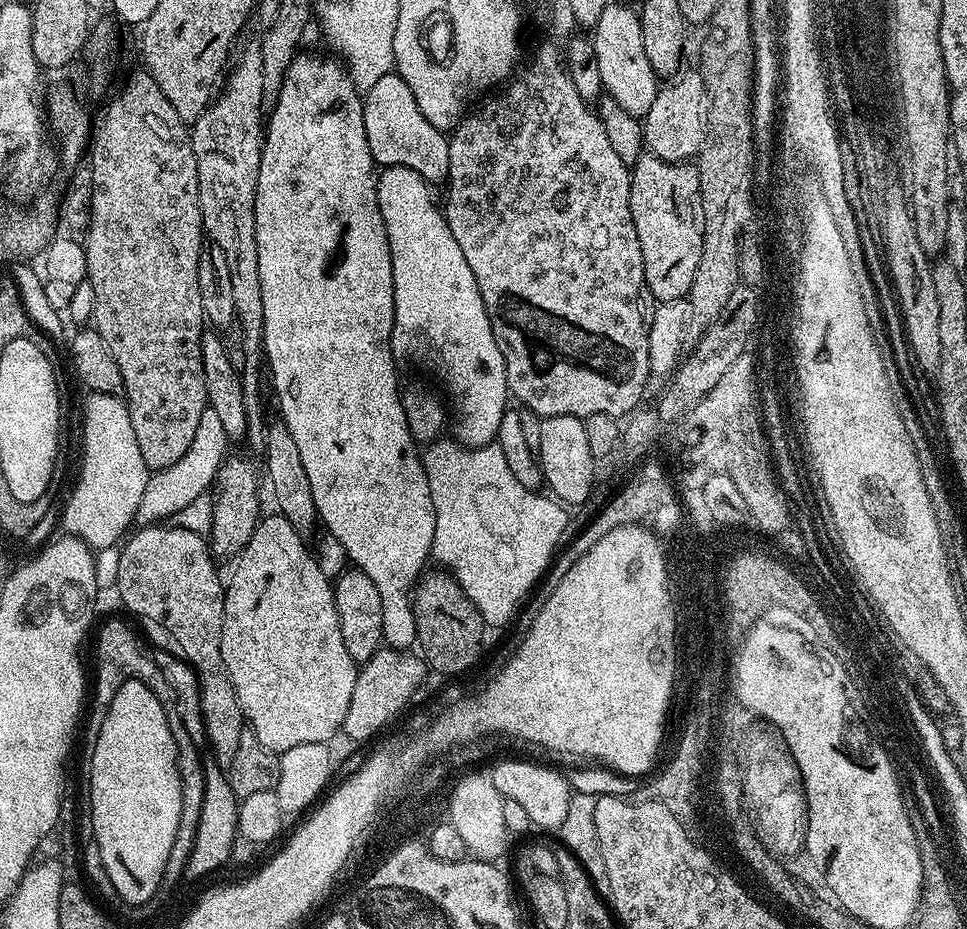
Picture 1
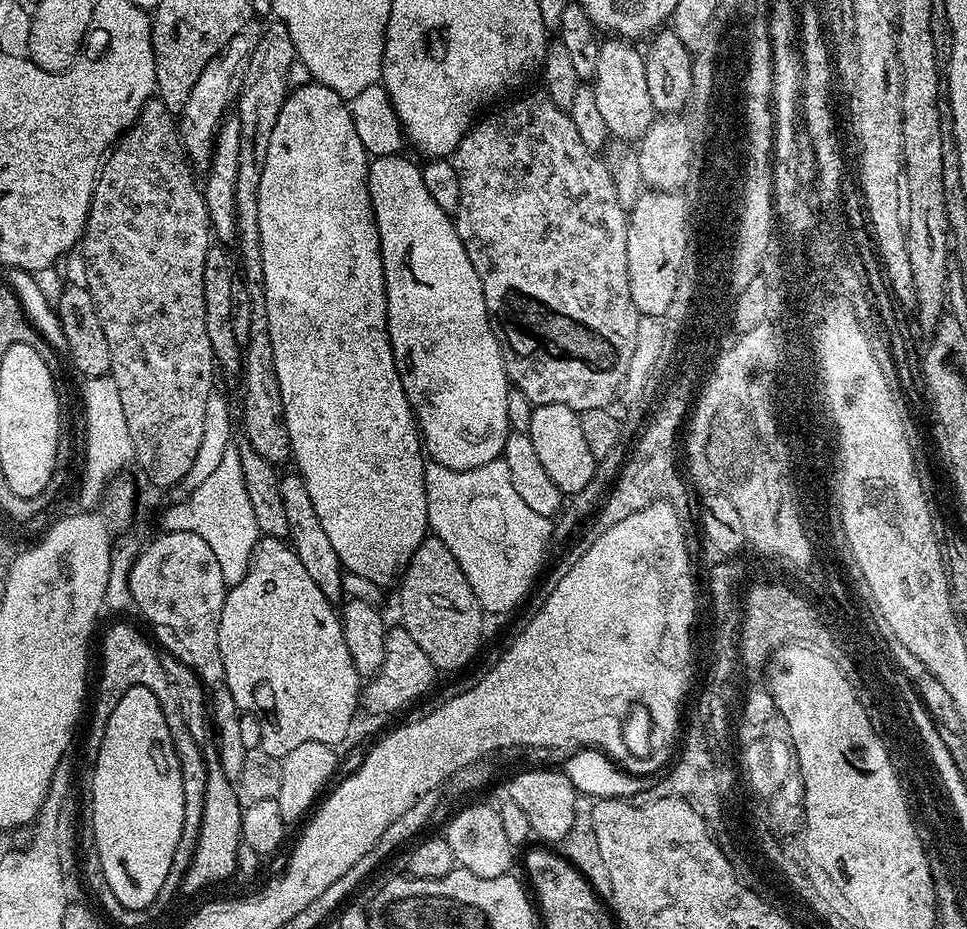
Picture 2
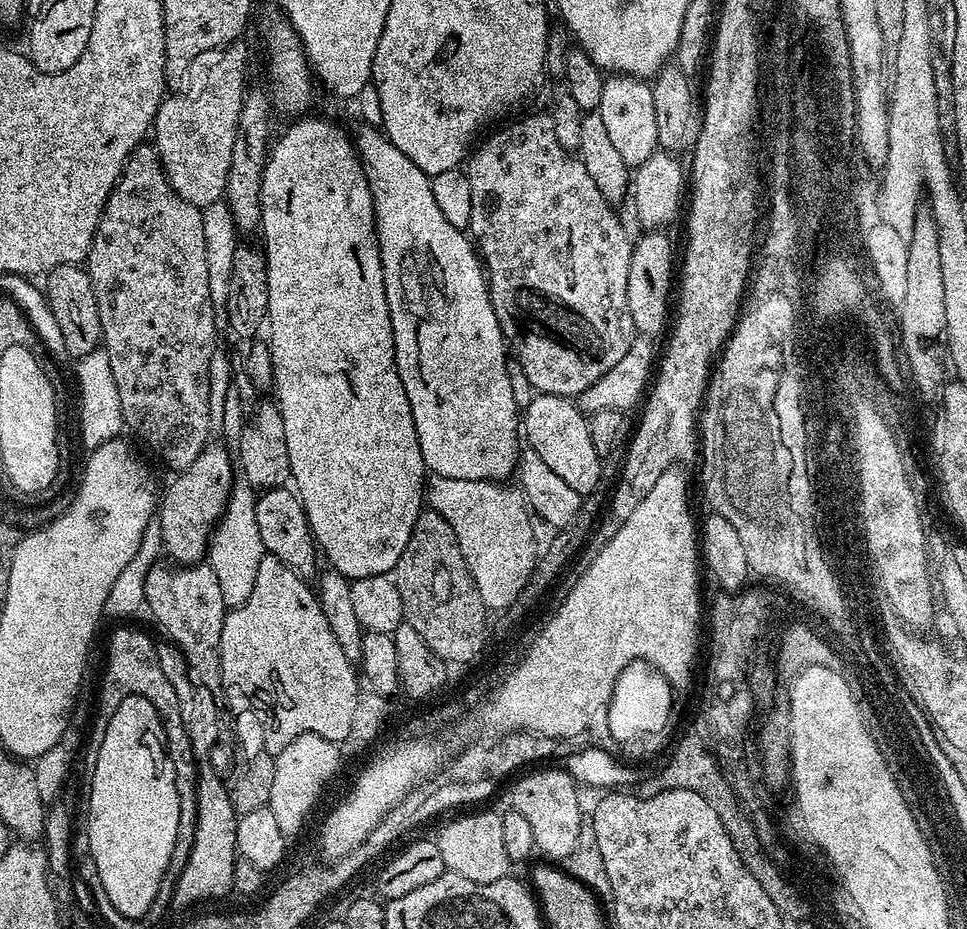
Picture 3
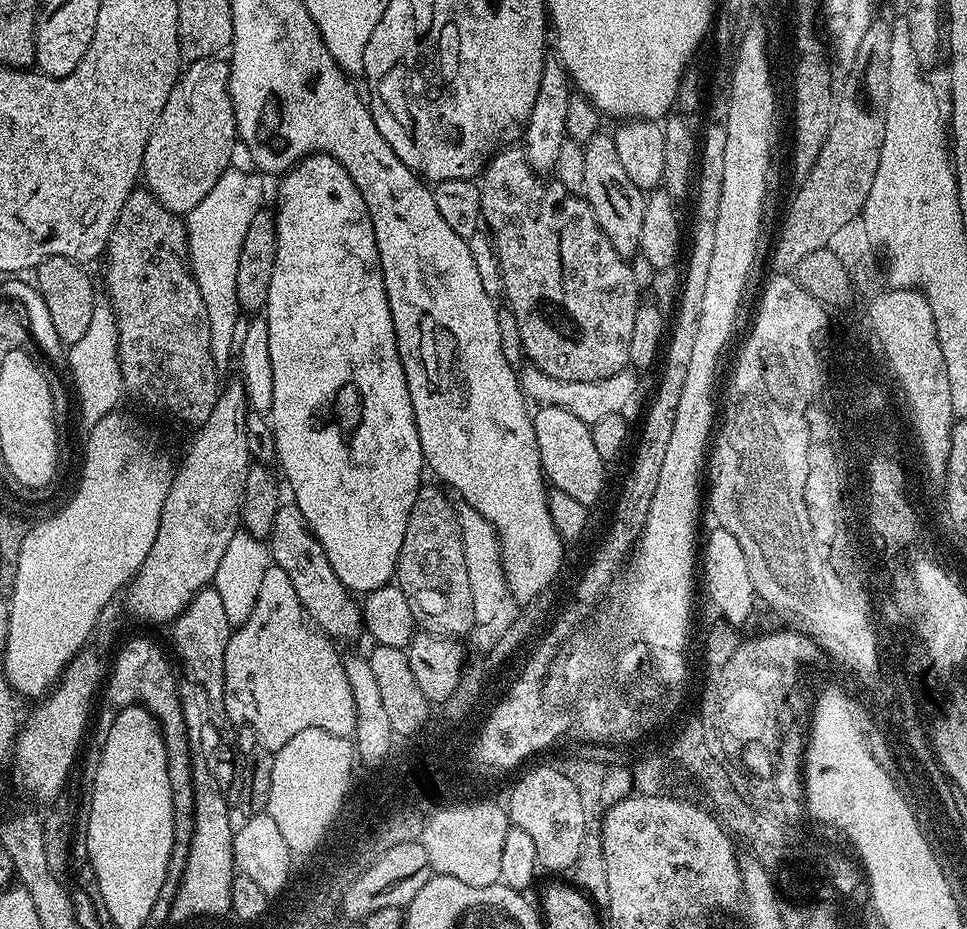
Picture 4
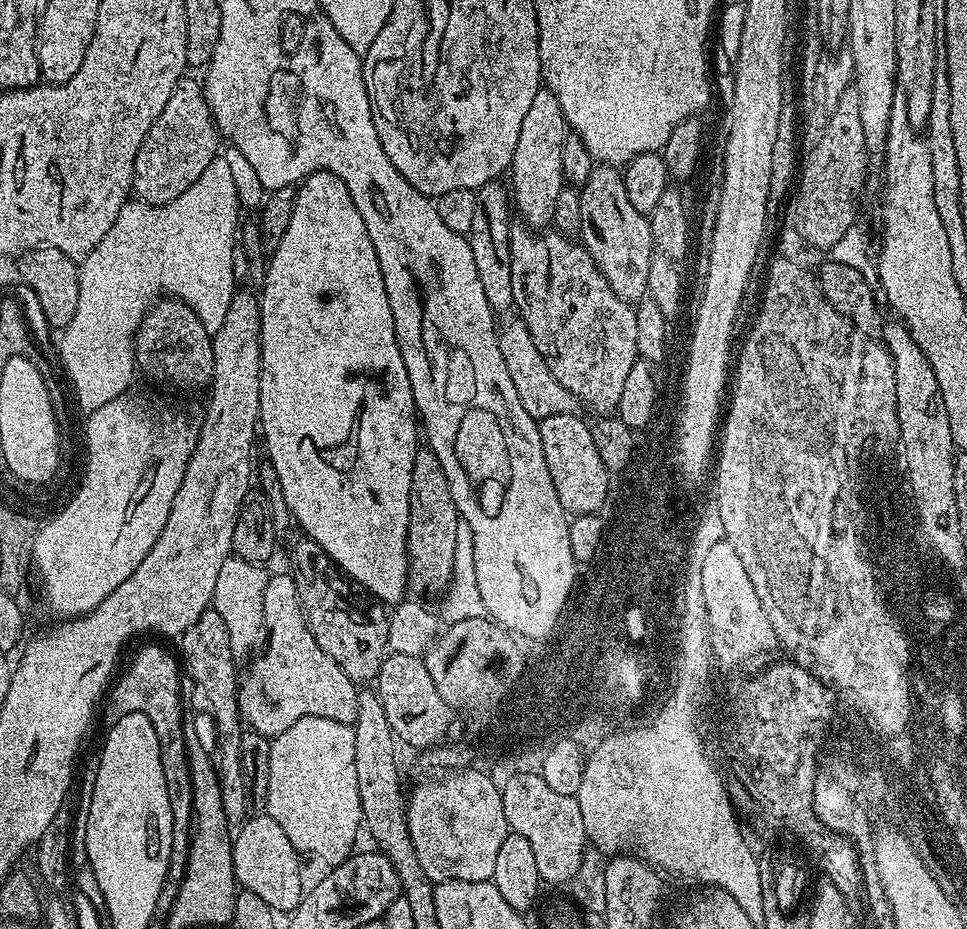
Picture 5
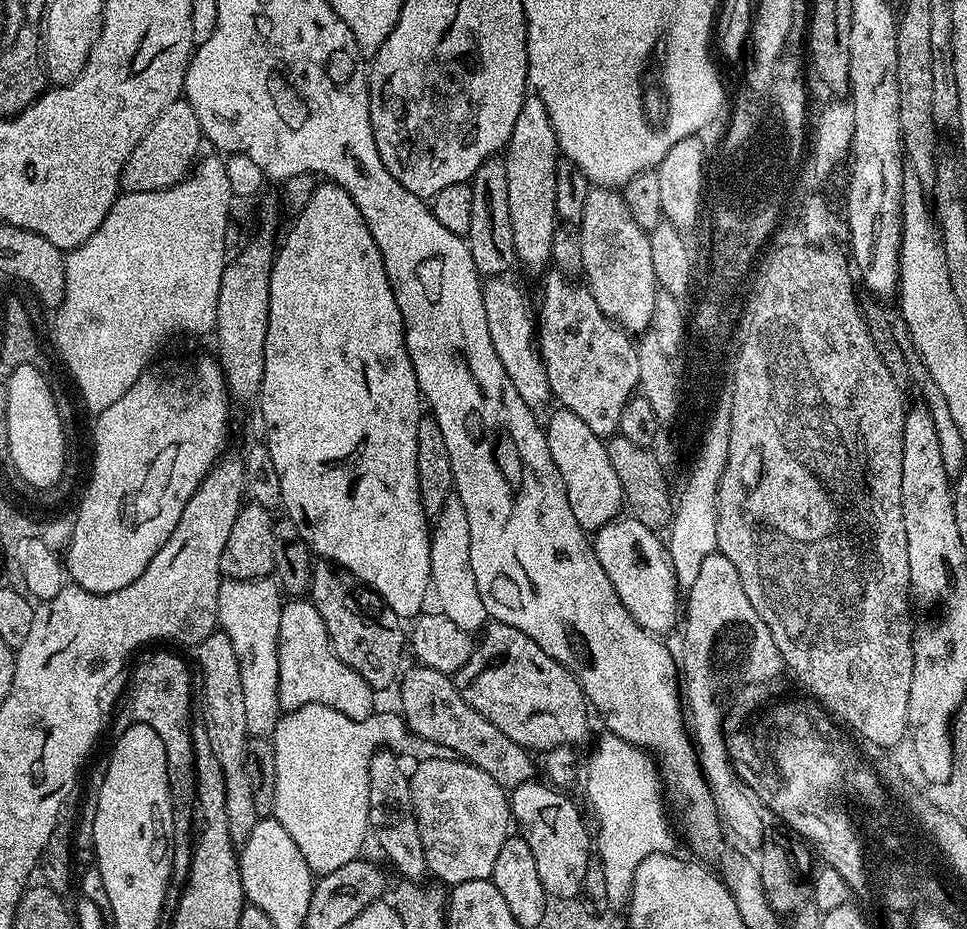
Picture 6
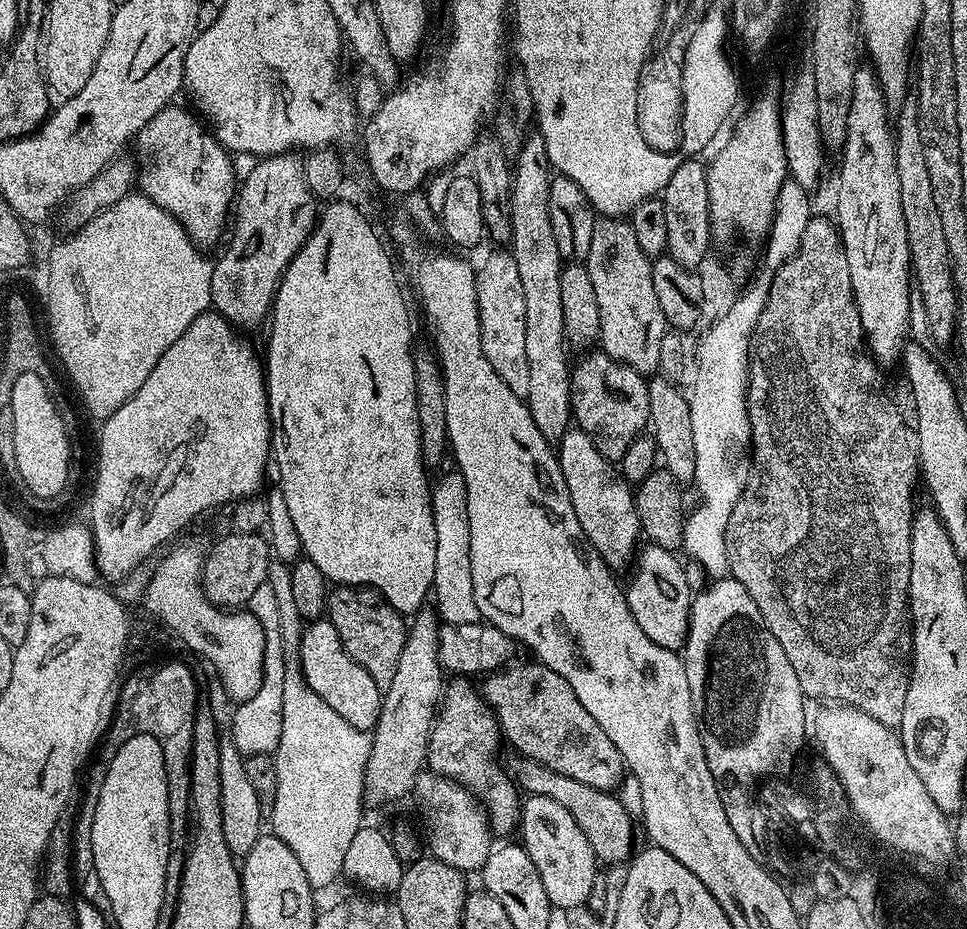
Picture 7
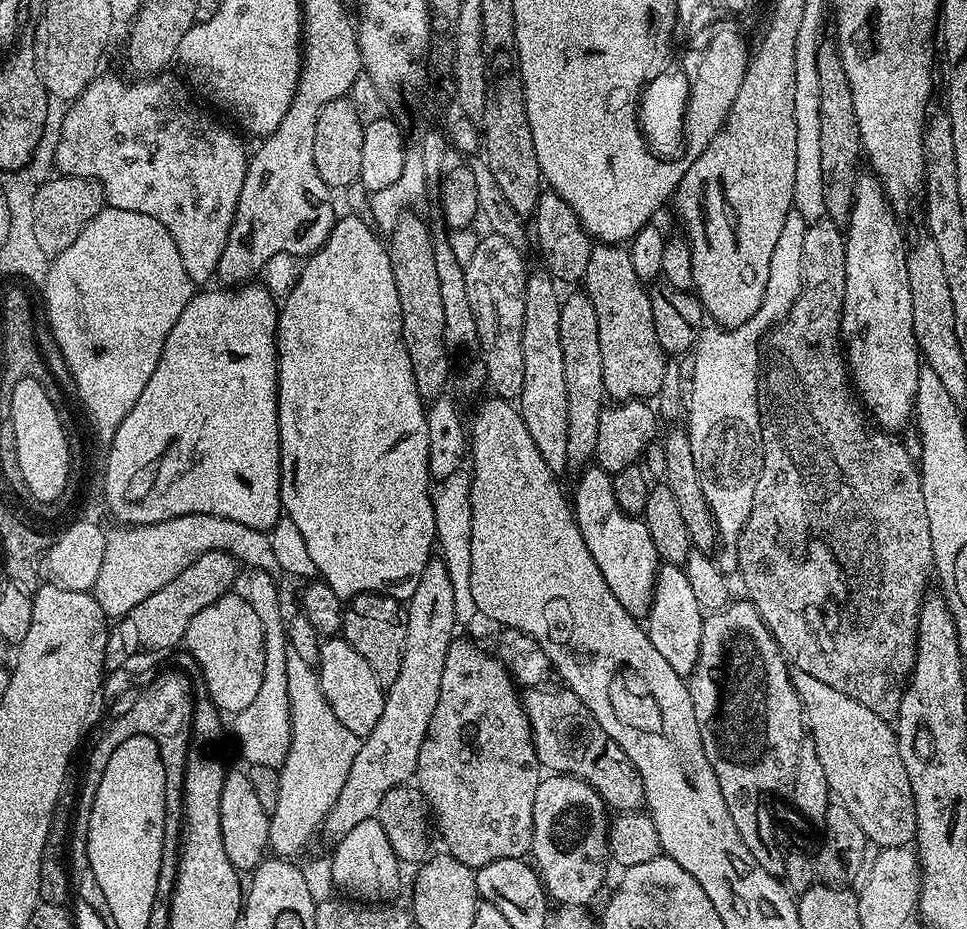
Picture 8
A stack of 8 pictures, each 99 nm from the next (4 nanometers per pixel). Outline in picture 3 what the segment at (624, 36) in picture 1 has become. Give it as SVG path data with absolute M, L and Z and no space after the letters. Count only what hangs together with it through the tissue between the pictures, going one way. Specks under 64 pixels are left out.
M612 74L602 86L602 102L598 109L602 123L612 141L612 145L622 154L622 162L630 166L639 166L658 151L658 126L654 123L654 94L647 83L637 82L623 74Z

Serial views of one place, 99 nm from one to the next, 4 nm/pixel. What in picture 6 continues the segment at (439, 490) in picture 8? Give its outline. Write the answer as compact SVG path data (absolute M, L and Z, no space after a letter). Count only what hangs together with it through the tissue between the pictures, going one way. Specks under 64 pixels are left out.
M454 494L449 496L446 506L434 518L430 528L430 585L431 595L436 596L435 607L450 618L455 626L469 634L483 629L490 617L482 598L478 594L478 582L474 582L474 570L470 570L470 521L466 518L466 506Z

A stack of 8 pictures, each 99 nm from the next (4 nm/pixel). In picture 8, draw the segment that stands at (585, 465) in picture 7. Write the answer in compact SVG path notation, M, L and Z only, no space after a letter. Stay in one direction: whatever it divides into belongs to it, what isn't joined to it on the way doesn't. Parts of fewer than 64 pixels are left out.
M599 466L585 467L580 473L576 489L570 492L570 503L576 525L582 534L582 542L586 542L590 558L598 562L598 570L602 570L602 578L606 578L610 594L622 602L630 615L647 617L648 608L652 605L652 592L656 588L656 574L662 563L660 555L654 550L650 530L644 525L643 519L627 516L622 510L609 473Z

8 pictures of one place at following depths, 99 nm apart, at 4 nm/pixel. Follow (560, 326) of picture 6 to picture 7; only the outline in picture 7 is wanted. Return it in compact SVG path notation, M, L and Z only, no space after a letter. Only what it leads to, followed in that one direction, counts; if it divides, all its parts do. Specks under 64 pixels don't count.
M595 350L589 356L573 363L570 368L572 388L572 416L578 423L579 431L584 432L590 442L605 458L619 462L626 454L630 442L649 427L648 383L641 373L630 366L610 358L602 350Z

